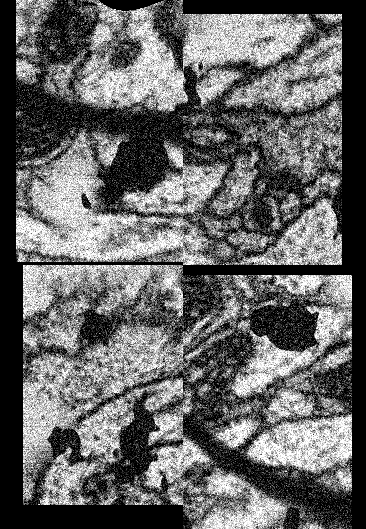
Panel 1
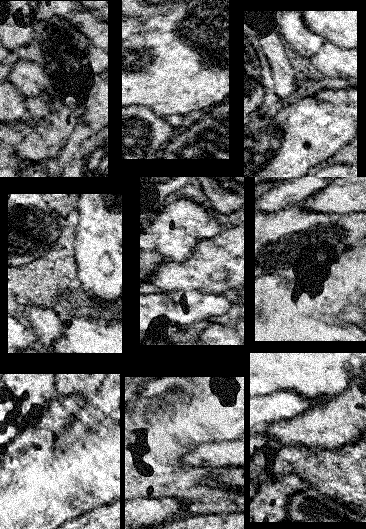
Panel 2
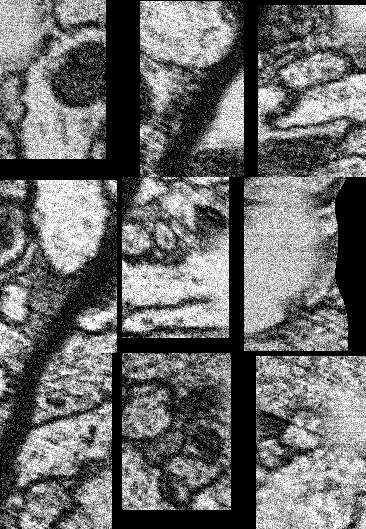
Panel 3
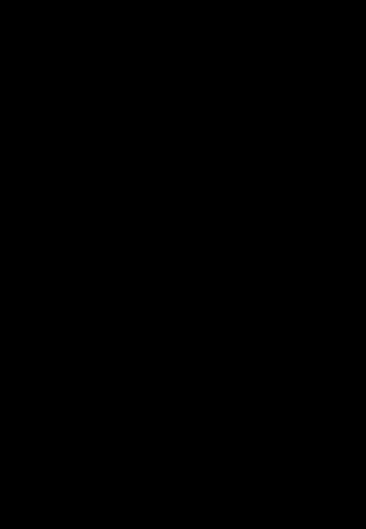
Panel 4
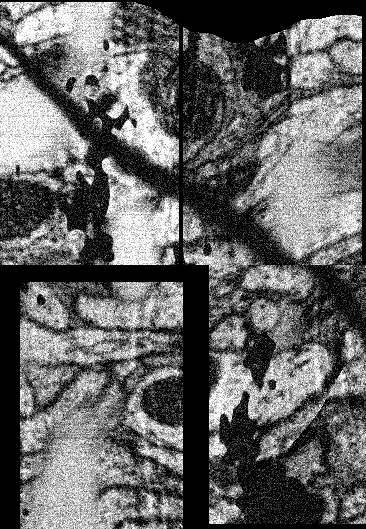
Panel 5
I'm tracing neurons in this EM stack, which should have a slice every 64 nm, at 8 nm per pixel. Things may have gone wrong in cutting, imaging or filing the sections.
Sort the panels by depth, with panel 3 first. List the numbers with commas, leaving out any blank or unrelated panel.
3, 2, 1, 5

